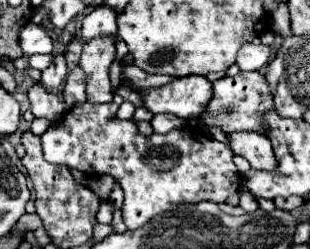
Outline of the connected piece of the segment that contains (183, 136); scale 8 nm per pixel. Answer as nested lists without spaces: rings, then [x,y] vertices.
[[[83,103],[71,107],[57,127],[49,127],[41,135],[41,145],[45,159],[49,163],[63,163],[85,175],[111,175],[125,193],[123,221],[131,231],[143,227],[149,219],[167,211],[169,205],[173,203],[199,203],[199,201],[225,203],[229,195],[241,189],[241,175],[233,163],[233,153],[227,143],[219,143],[211,139],[207,133],[189,127],[173,129],[165,135],[153,133],[151,137],[145,137],[137,131],[133,121],[117,119],[117,109],[119,107],[115,103],[105,105]]]

